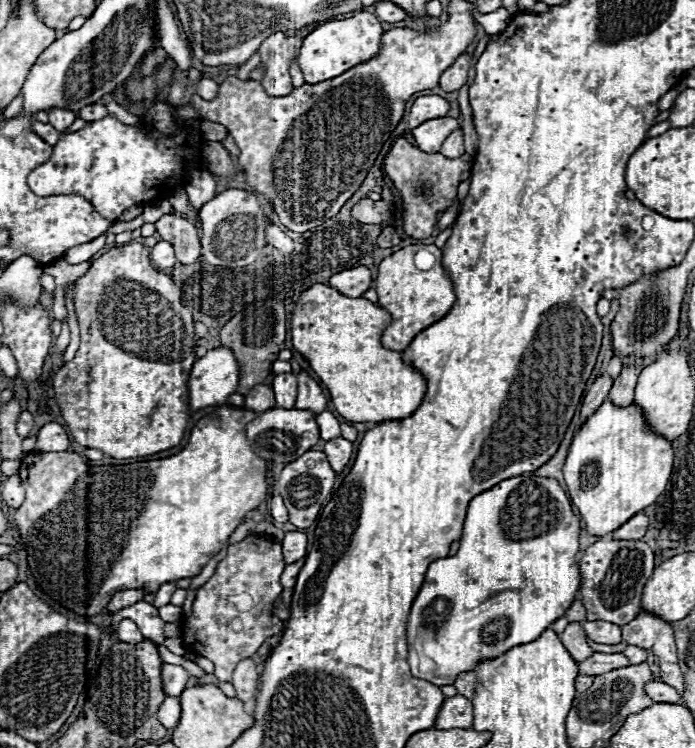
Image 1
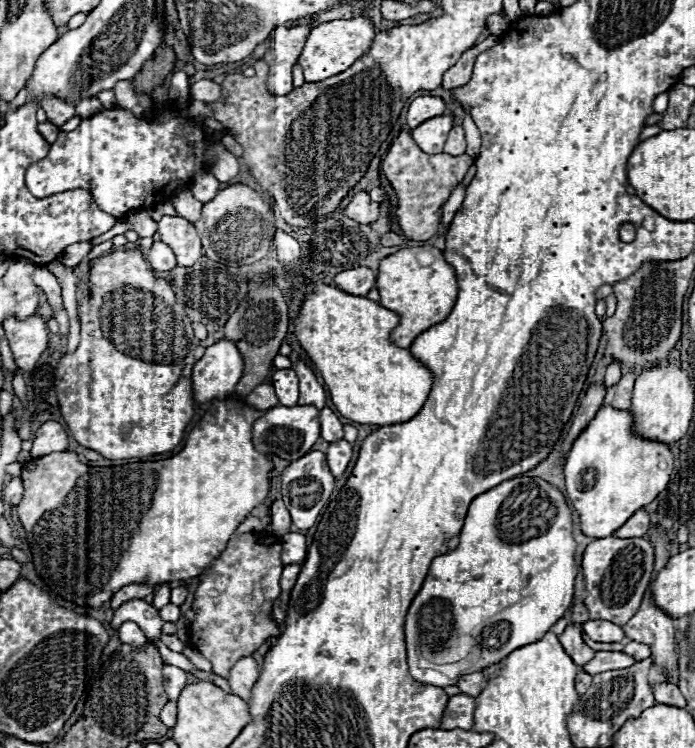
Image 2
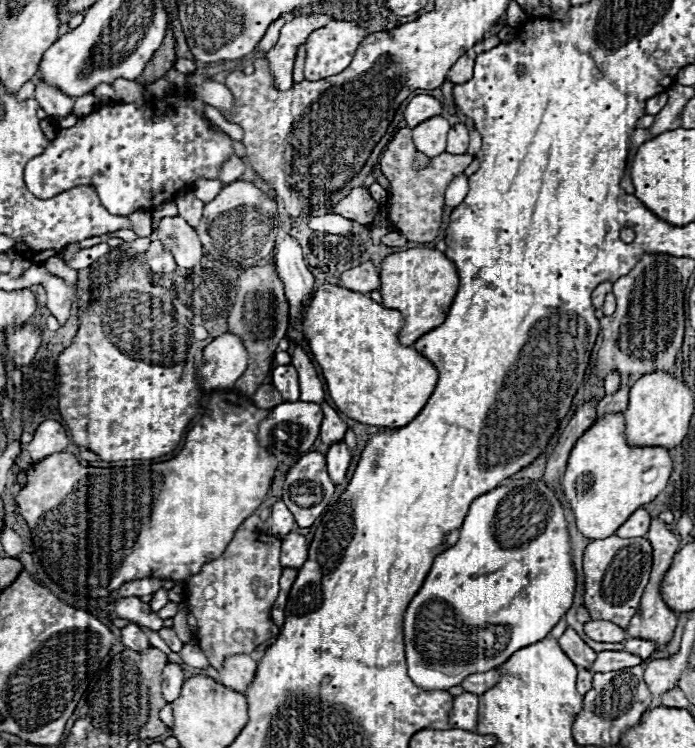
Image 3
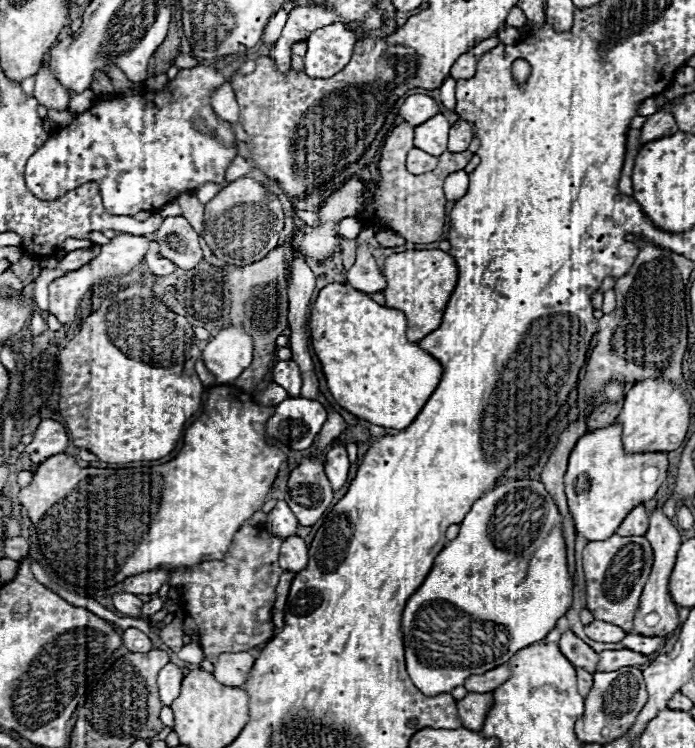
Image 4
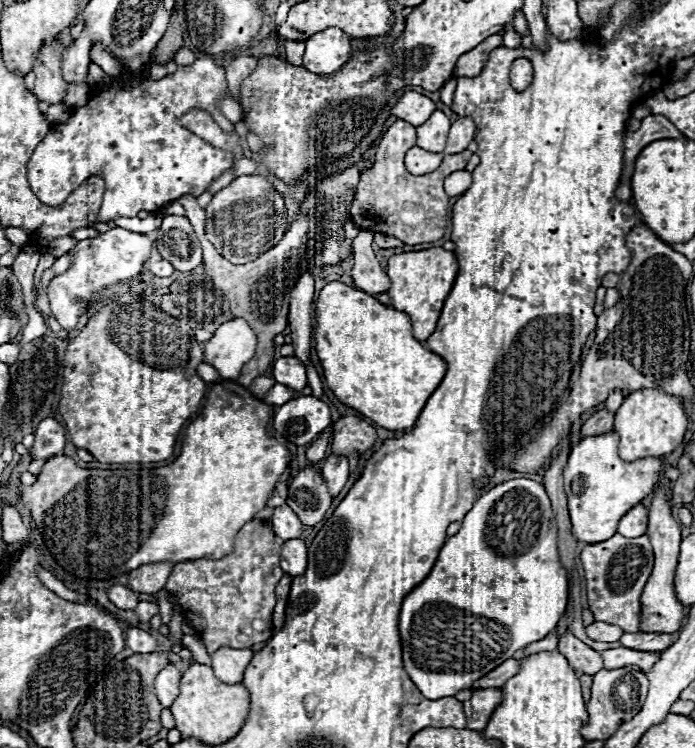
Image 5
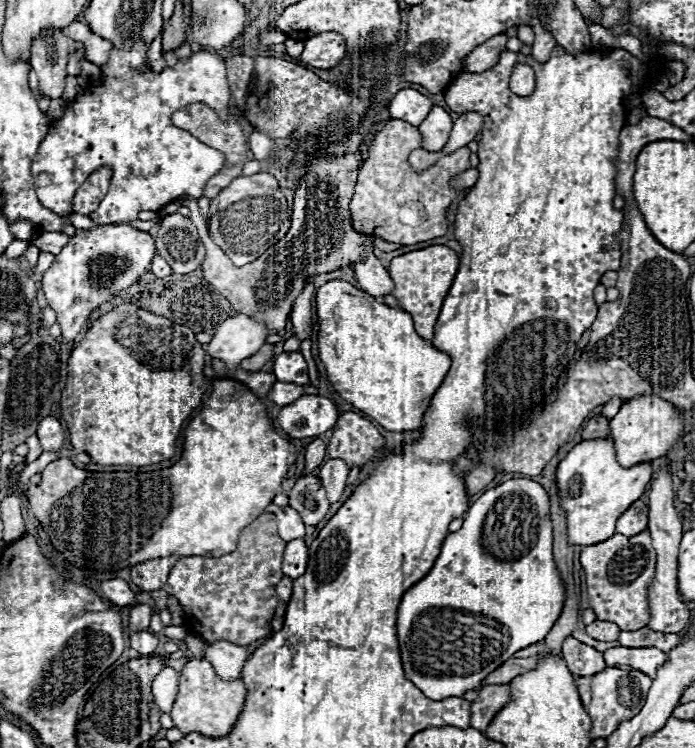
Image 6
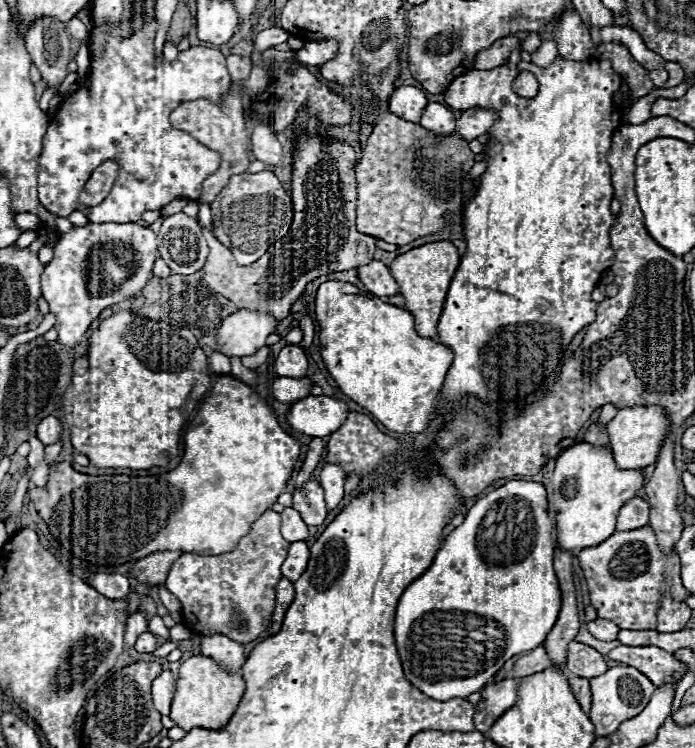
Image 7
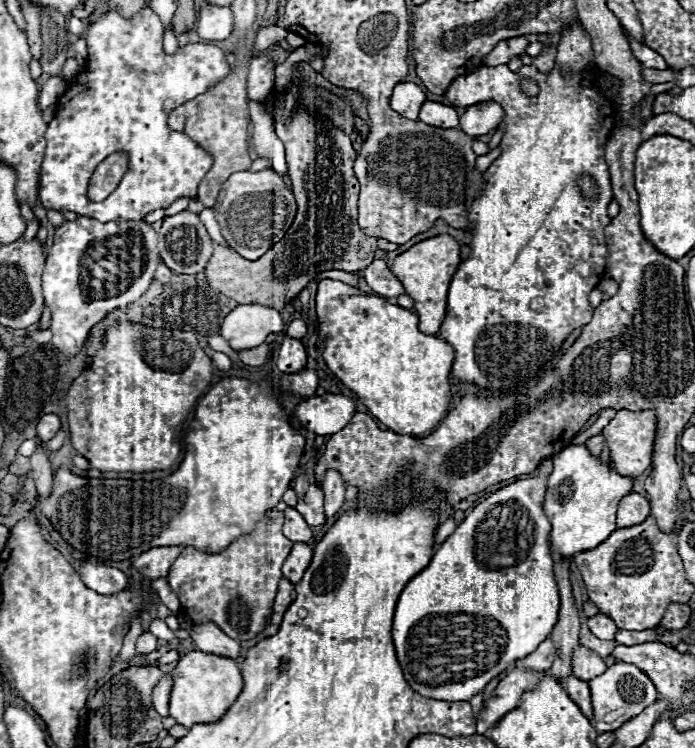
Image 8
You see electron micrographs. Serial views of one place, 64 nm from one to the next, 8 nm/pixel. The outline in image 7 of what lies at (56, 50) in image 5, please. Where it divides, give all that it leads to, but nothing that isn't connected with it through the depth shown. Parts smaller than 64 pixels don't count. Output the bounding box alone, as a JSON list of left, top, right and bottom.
[26,18,70,90]

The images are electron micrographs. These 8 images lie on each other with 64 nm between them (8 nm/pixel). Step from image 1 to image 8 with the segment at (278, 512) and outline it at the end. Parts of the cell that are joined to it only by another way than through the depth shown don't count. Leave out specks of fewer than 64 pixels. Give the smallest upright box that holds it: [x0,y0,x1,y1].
[282,508,312,542]

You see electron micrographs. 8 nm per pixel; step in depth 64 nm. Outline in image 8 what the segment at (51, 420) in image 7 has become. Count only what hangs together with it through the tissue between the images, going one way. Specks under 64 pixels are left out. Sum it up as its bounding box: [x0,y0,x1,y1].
[36,414,60,442]

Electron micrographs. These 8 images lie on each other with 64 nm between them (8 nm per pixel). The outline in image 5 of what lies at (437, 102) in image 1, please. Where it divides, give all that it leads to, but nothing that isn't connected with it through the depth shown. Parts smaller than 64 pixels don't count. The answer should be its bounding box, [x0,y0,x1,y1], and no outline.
[392,92,436,126]

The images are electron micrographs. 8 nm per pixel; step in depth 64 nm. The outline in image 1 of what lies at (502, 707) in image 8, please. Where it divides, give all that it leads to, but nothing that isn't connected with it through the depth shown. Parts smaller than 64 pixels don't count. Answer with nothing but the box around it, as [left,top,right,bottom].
[434,694,472,730]

